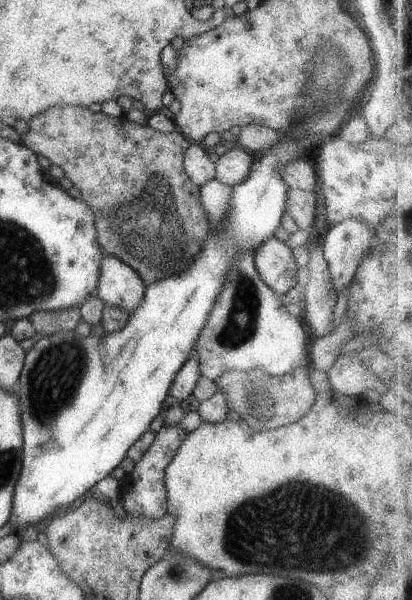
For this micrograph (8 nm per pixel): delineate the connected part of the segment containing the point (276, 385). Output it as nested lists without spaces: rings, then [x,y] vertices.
[[[261,367],[251,371],[231,370],[214,380],[218,389],[225,393],[227,405],[236,410],[255,432],[274,430],[302,419],[313,406],[316,392],[310,381],[310,368],[297,367],[289,375],[266,375]]]

